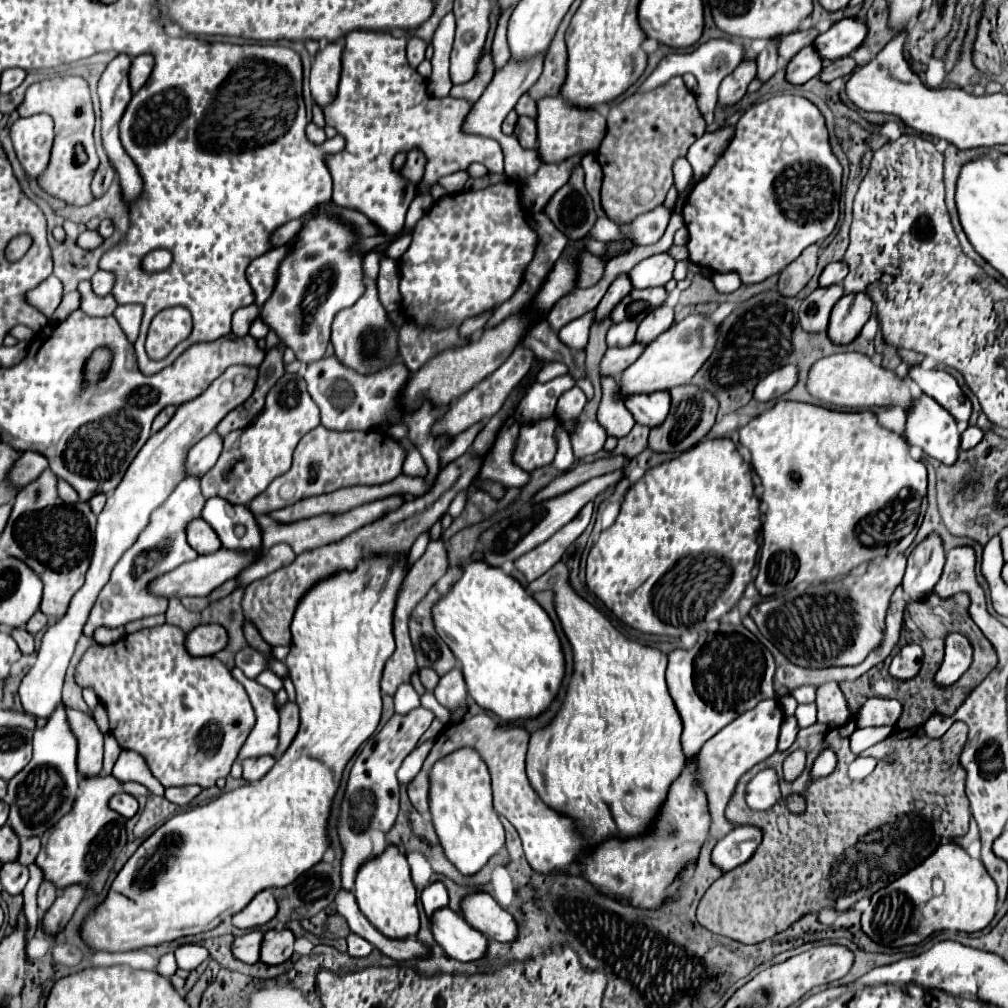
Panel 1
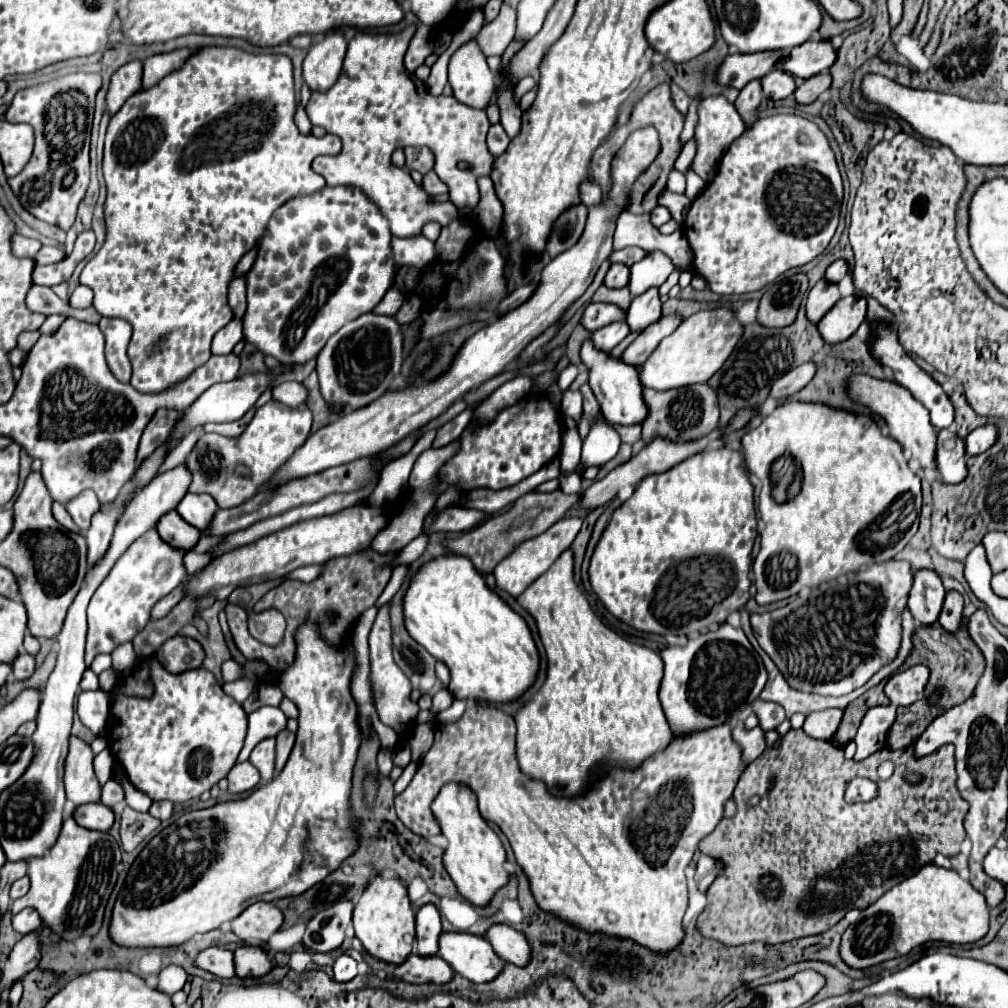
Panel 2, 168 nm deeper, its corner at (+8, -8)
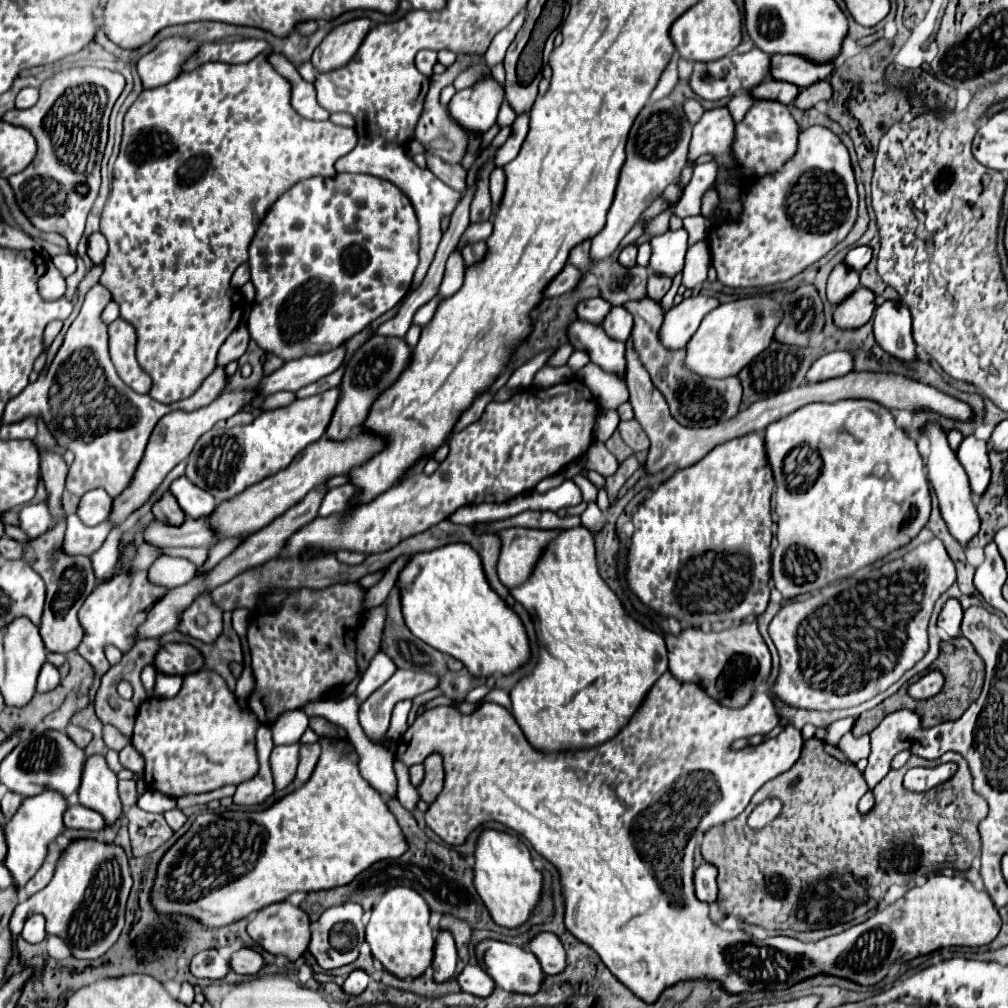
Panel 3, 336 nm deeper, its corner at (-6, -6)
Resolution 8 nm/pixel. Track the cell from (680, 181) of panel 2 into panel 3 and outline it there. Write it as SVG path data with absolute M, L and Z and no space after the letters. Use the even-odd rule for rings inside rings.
M715 188L708 189L702 198L702 216L709 218L719 205L719 196Z

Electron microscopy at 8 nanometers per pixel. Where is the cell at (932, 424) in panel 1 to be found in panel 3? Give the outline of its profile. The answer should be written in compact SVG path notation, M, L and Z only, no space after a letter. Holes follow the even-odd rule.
M974 435L966 437L958 449L958 459L966 475L970 477L972 493L982 495L990 483L990 463L986 443L976 439Z

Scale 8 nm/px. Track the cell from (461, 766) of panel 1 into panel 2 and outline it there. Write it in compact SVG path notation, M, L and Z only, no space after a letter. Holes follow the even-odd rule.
M446 783L432 801L432 813L440 825L442 835L448 839L442 859L454 885L472 905L486 905L496 889L508 883L508 873L502 867L506 861L506 851L500 837L482 819L474 791L466 783Z

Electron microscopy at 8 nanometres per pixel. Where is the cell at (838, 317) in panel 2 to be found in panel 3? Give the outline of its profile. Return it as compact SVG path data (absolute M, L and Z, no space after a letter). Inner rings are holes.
M858 287L848 299L834 307L834 323L840 329L858 329L870 321L874 309L874 293L866 287Z

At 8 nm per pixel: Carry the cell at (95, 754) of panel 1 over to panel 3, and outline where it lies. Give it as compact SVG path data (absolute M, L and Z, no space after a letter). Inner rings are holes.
M92 755L86 759L78 801L88 809L98 811L104 817L106 827L112 827L122 815L122 803L118 799L116 785L116 773L110 771L102 755Z

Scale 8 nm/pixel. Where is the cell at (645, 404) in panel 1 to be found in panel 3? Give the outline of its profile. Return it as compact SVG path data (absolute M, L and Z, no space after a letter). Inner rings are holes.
M576 319L566 327L568 341L574 345L574 349L586 351L590 361L600 365L602 369L608 369L610 373L626 373L624 369L624 349L626 345L620 341L610 339L600 325Z

